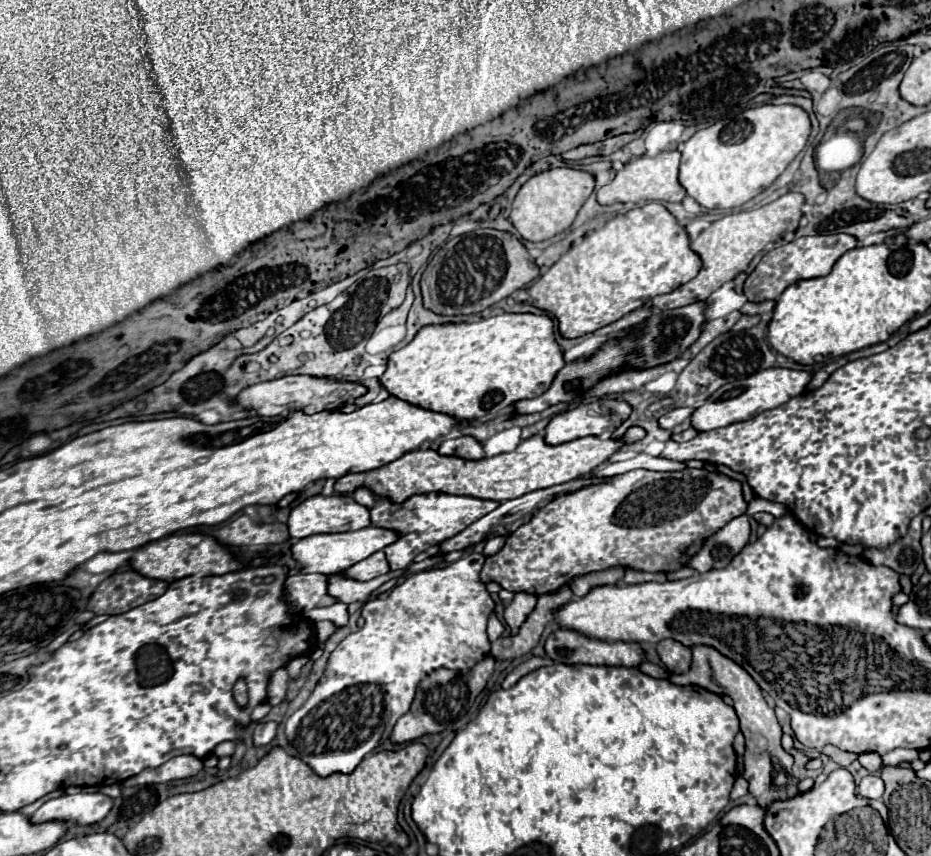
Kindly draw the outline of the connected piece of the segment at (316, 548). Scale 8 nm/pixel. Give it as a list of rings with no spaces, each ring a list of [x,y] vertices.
[[[364,527],[358,531],[348,531],[348,533],[328,533],[328,535],[312,535],[306,539],[300,539],[298,543],[294,543],[292,551],[296,561],[304,567],[304,571],[310,573],[322,573],[322,575],[338,575],[342,571],[346,571],[348,567],[360,563],[362,559],[368,559],[372,553],[382,551],[384,547],[392,545],[394,541],[398,541],[398,533],[392,529],[384,529],[384,527]]]

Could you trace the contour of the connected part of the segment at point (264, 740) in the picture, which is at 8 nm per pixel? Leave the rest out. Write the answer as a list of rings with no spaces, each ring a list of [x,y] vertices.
[[[276,721],[256,723],[256,729],[254,729],[254,745],[256,747],[268,745],[276,737],[276,731],[278,731],[278,723]]]

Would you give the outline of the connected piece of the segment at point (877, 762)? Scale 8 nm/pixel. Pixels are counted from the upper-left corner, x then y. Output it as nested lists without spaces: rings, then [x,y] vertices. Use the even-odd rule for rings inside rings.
[[[862,753],[862,755],[858,757],[858,761],[860,761],[862,765],[866,765],[868,771],[876,771],[876,769],[882,767],[882,759],[880,759],[878,753]]]

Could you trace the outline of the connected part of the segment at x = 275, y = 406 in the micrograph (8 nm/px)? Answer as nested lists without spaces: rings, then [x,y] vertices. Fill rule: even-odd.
[[[286,375],[280,379],[272,379],[272,381],[264,381],[252,387],[246,387],[240,395],[238,395],[238,403],[244,409],[254,409],[260,415],[282,415],[288,411],[302,411],[306,415],[318,413],[318,411],[336,411],[346,403],[352,403],[354,399],[366,395],[366,387],[360,383],[352,383],[352,381],[340,381],[340,379],[332,379],[332,377],[310,377],[310,375]]]

